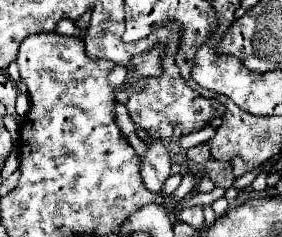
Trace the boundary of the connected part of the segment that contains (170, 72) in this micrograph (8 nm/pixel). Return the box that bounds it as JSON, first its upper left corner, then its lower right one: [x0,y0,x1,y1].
[126,64,224,142]

